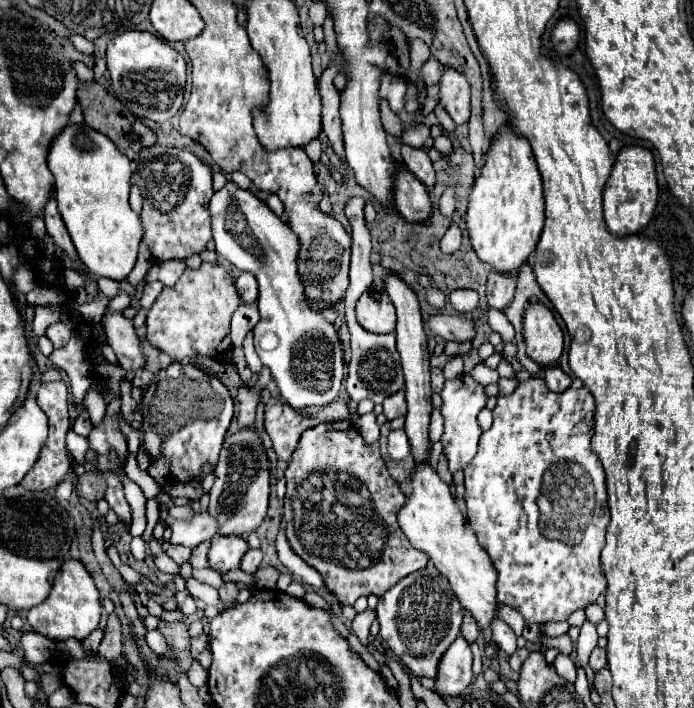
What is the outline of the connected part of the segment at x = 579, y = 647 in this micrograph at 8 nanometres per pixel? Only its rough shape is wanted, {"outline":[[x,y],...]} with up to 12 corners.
{"outline":[[584,623],[576,641],[580,665],[590,681],[594,671],[588,657],[597,646],[598,635],[592,623]]}

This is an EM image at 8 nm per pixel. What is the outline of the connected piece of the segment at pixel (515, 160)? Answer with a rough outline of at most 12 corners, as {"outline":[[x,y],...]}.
{"outline":[[502,127],[468,197],[472,247],[516,275],[544,227],[528,141]]}

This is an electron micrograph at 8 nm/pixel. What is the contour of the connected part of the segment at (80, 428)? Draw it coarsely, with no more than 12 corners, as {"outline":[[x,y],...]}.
{"outline":[[86,408],[76,418],[72,430],[88,436],[93,425]]}

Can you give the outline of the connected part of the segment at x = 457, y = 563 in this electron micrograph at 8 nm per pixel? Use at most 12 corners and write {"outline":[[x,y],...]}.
{"outline":[[428,463],[416,465],[398,515],[412,547],[450,581],[500,647],[498,573]]}

